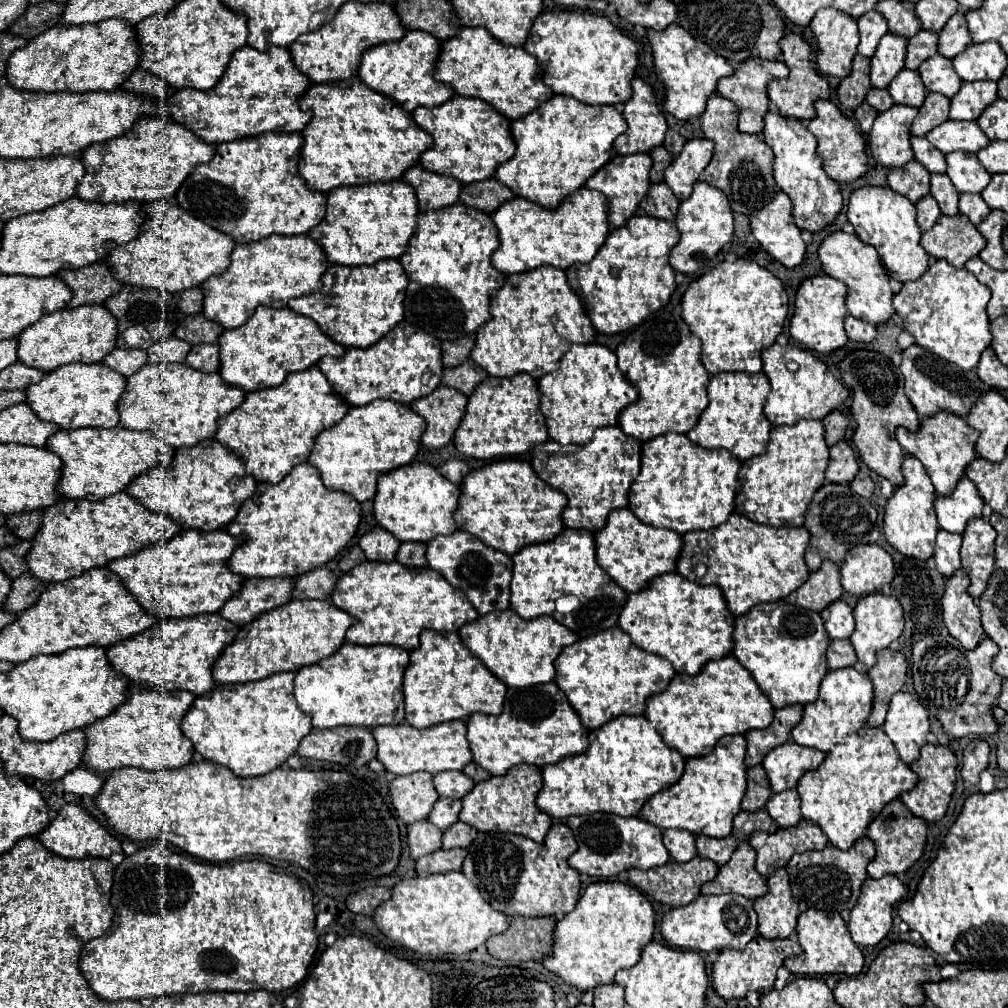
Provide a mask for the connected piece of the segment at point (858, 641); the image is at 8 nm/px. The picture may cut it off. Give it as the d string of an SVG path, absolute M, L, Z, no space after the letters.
M867 594L857 602L853 616L855 616L855 632L851 634L851 644L857 652L857 660L865 668L871 668L875 664L875 652L887 648L903 632L903 608L895 596Z

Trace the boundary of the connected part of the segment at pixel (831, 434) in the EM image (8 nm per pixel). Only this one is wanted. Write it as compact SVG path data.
M839 410L837 412L829 412L823 418L823 426L825 426L825 442L827 446L833 446L835 442L839 442L845 436L845 428L847 428L847 416L843 416Z

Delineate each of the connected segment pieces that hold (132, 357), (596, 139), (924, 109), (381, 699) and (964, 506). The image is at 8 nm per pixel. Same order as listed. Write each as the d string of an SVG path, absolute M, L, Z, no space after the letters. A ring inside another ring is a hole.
M115 348L113 352L109 352L105 356L103 364L113 368L115 372L119 372L123 376L131 376L143 364L147 364L147 352L137 350L137 348Z
M551 96L535 112L511 122L515 154L499 164L495 178L515 196L543 208L555 208L565 196L581 188L611 158L613 140L627 130L627 122L613 106L589 106L575 98Z
M929 92L923 106L919 108L917 118L911 124L911 134L925 136L929 130L943 124L947 120L947 114L949 114L949 98L945 98L943 94Z
M345 642L335 654L325 660L319 660L311 666L303 666L295 674L295 700L297 706L307 712L313 720L313 728L335 728L335 726L365 726L375 728L381 724L399 724L403 722L403 692L401 680L403 670L409 664L409 652L395 646L357 646Z
M963 476L949 496L935 498L933 508L937 514L937 522L943 530L963 534L965 524L971 518L981 516L983 498L979 496L975 484L967 476Z

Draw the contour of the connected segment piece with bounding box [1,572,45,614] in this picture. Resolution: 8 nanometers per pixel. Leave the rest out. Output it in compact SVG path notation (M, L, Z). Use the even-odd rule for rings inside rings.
M23 574L19 576L15 582L13 582L13 590L11 594L7 596L5 604L1 610L7 610L7 612L13 612L13 614L19 614L23 612L25 608L29 608L39 596L41 592L45 590L45 584L35 580L31 574Z

